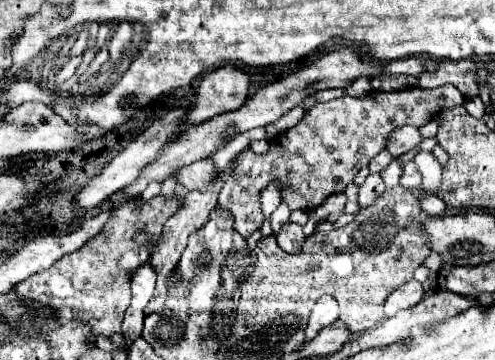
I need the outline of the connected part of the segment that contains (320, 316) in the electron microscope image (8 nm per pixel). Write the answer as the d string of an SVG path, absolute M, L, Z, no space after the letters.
M323 296L317 300L313 312L311 312L311 318L309 318L309 326L305 330L307 334L307 340L315 338L325 326L329 326L333 320L337 320L339 316L339 310L337 310L337 300L335 298L329 298L329 296Z

